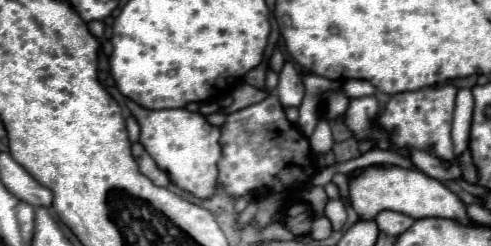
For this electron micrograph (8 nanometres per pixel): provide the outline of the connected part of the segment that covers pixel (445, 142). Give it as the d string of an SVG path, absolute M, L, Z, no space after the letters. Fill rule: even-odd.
M444 84L444 86L422 88L416 92L394 94L376 122L376 126L388 134L392 144L390 150L402 154L404 158L410 158L410 150L416 148L416 150L426 150L440 160L448 160L448 162L454 160L450 130L452 130L452 112L456 102L456 92L458 92L456 86Z

